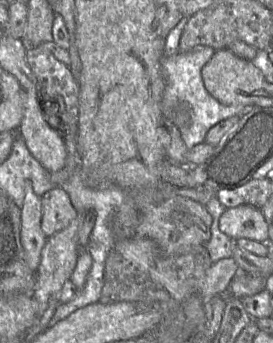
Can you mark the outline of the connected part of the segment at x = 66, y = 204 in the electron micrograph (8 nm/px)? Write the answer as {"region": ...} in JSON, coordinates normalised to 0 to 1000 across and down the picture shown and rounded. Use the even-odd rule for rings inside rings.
{"region":[[[220,542],[172,557],[150,577],[150,598],[150,665],[172,694],[242,665],[289,630],[253,569]]]}

